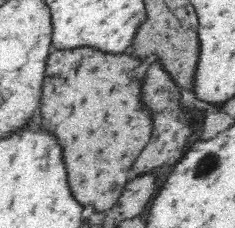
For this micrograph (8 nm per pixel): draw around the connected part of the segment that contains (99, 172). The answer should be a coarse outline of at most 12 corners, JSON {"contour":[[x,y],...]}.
{"contour":[[51,52],[41,130],[107,212],[151,138],[131,56]]}

